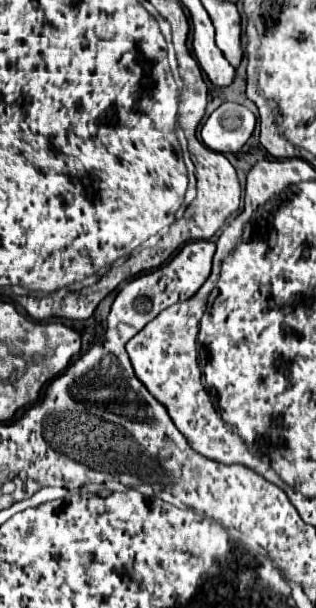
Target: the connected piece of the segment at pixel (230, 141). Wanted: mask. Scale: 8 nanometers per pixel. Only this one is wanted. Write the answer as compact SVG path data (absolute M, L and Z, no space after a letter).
M223 103L203 125L201 137L209 149L219 153L237 153L255 129L255 115L237 103Z

